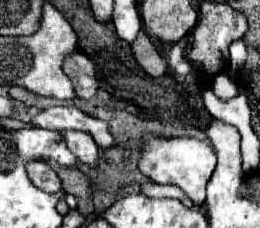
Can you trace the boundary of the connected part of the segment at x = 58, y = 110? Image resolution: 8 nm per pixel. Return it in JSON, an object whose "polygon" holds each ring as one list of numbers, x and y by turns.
{"polygon":[[50,107,40,111,30,123,42,129,52,129,52,131,68,131,68,129,84,131,92,135,94,143,102,149,108,149,114,145,114,139,108,131,108,123,80,111,78,107]]}

